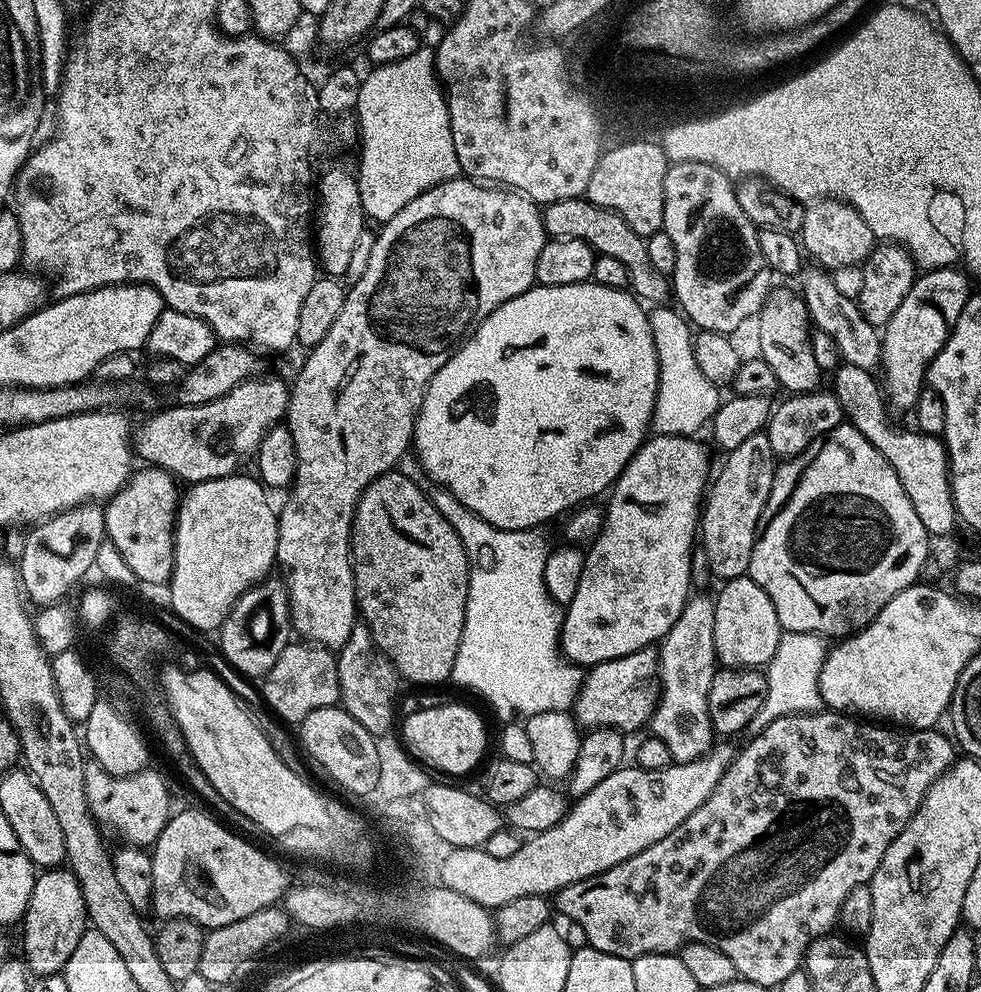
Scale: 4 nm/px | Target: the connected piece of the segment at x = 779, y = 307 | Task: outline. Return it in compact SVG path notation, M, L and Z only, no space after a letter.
M775 287L769 291L758 315L760 318L761 354L760 358L770 366L777 383L786 388L786 392L817 391L820 387L822 373L814 357L812 341L812 323L808 319L808 308L803 299L786 289Z

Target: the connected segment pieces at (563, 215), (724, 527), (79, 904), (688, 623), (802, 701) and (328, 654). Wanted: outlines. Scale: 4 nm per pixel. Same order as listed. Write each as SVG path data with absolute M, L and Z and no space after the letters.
M586 198L563 200L547 205L542 212L544 230L549 237L557 240L585 240L592 251L610 258L618 258L622 266L626 266L626 274L631 291L645 305L660 306L670 296L669 277L663 276L650 262L650 254L646 254L645 237L634 234L630 226L626 226L626 218L622 218L614 210L606 210L597 204L591 204Z
M767 435L746 438L742 446L723 457L724 469L715 473L700 514L699 537L709 558L709 568L717 581L733 580L745 575L750 566L750 554L754 550L756 534L760 530L760 518L770 498L770 486L774 486L774 474L778 457L770 446Z
M67 867L41 871L34 882L30 902L22 917L24 928L23 959L29 973L36 976L54 976L63 973L70 954L78 950L78 942L84 932L89 931L90 921L78 878Z
M692 594L688 604L682 610L678 622L667 632L658 644L660 657L660 700L650 721L651 735L666 742L666 750L670 750L673 761L678 764L694 762L699 756L707 756L714 746L714 733L710 714L708 713L708 695L710 682L714 682L714 674L718 670L716 651L714 650L714 600L708 594Z
M781 631L778 650L774 650L774 658L766 665L768 689L764 701L746 729L749 737L757 736L770 722L783 716L795 716L798 712L819 712L824 708L818 678L822 674L828 649L825 637L816 636L813 632Z
M289 642L282 654L278 654L278 662L274 662L274 666L270 666L270 670L262 677L262 700L272 707L269 708L271 715L285 725L292 726L299 725L306 714L314 714L314 710L337 707L340 687L336 652L331 648L323 648L321 644Z

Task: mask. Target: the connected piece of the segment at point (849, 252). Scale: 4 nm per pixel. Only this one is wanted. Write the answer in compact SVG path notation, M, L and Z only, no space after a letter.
M821 198L805 207L804 224L800 227L798 239L803 251L811 259L813 256L816 259L813 261L825 270L863 265L874 247L872 231L870 226L866 226L862 214L858 214L858 210L854 210L851 204L843 200L827 198Z

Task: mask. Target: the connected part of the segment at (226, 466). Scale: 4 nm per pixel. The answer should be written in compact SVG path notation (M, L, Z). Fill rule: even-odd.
M262 376L243 380L222 398L205 404L177 403L176 408L154 413L135 429L135 455L141 456L145 465L166 470L185 485L233 475L247 456L255 457L268 429L281 423L288 410L289 385L276 376Z

